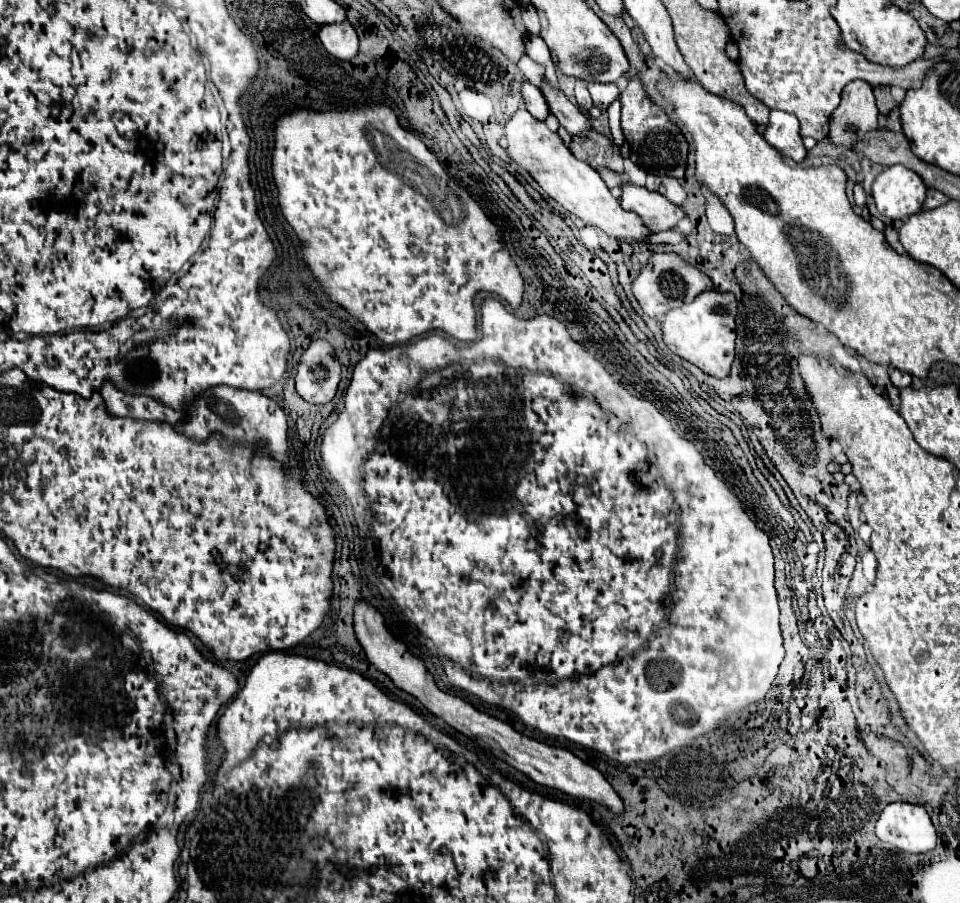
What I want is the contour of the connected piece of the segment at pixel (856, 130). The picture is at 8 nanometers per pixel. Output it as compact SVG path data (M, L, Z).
M854 80L842 90L842 102L830 116L828 138L838 148L852 148L864 134L878 130L878 108L872 86Z

